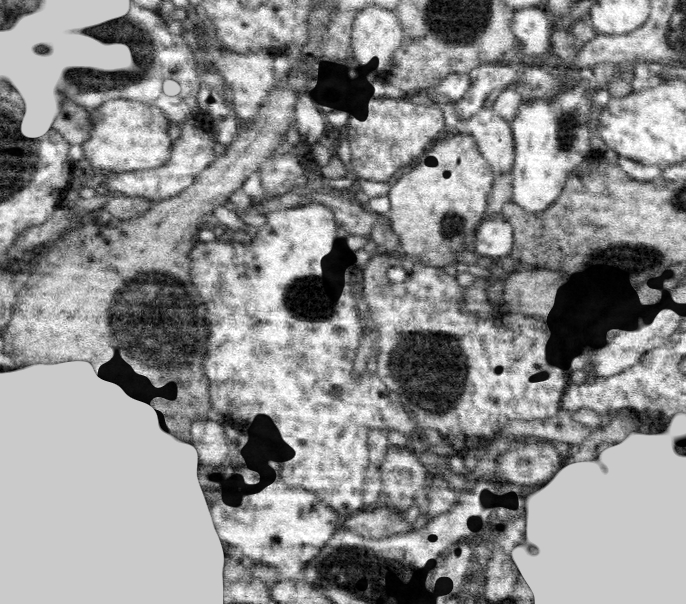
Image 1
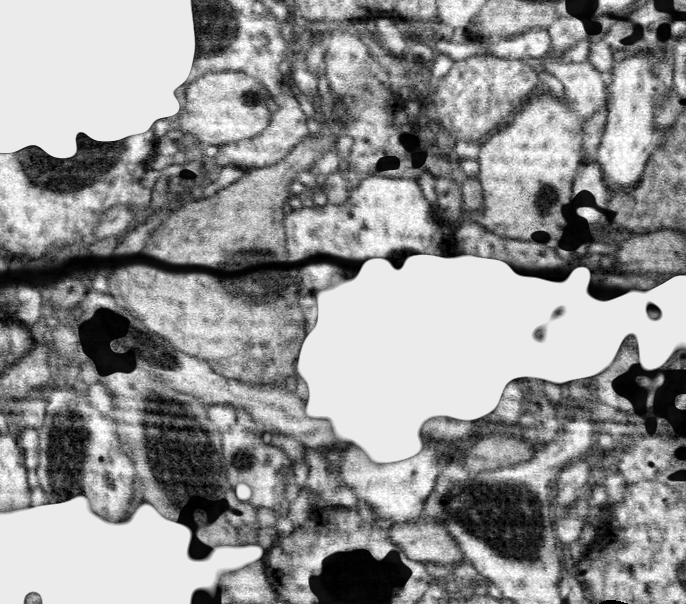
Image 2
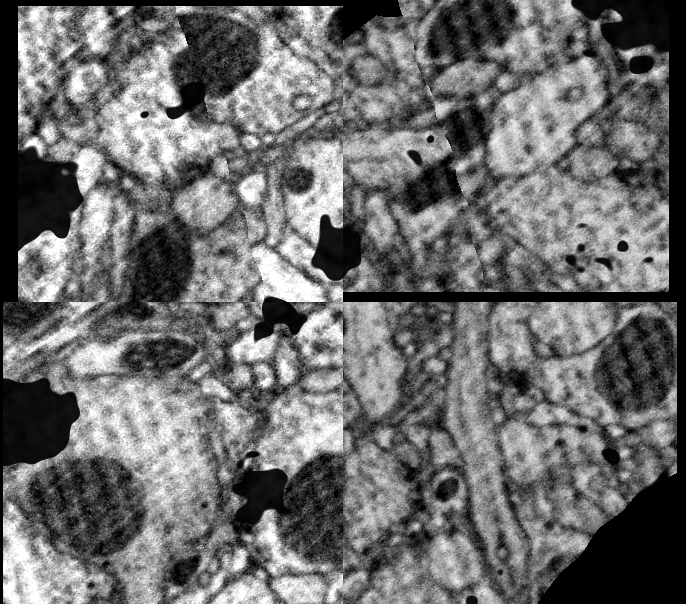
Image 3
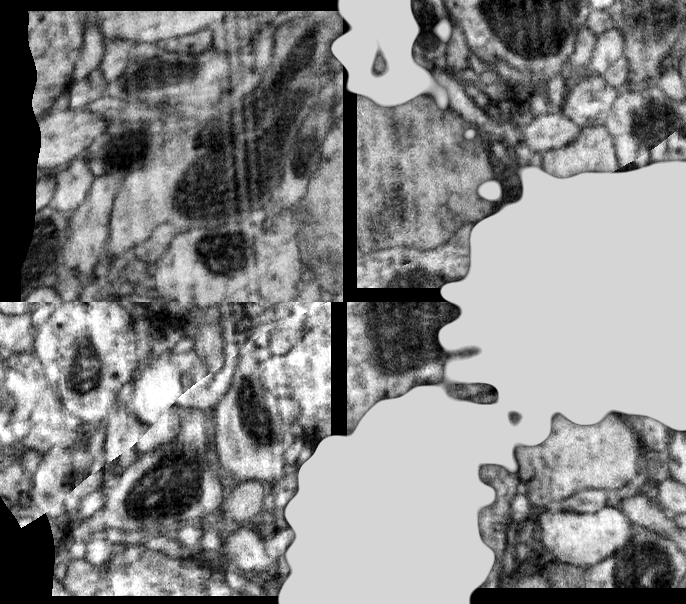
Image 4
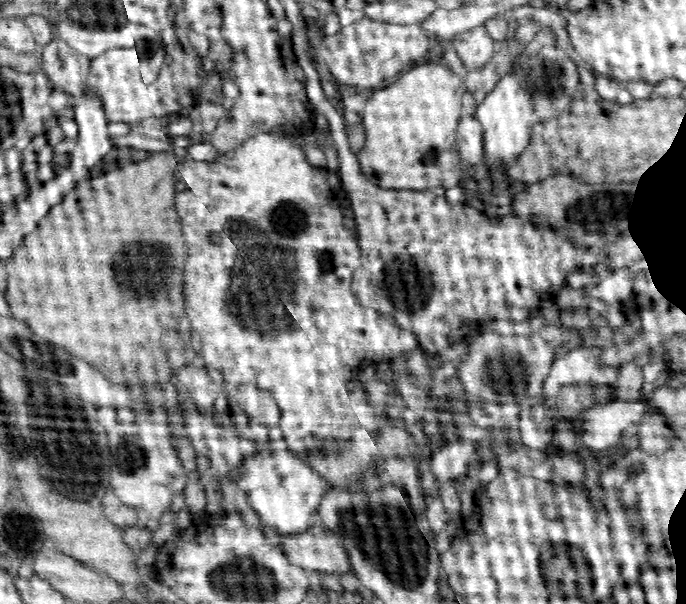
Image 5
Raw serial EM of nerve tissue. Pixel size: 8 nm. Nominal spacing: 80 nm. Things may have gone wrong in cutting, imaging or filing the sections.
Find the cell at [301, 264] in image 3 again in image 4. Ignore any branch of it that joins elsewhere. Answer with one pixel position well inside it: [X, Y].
[669, 496]

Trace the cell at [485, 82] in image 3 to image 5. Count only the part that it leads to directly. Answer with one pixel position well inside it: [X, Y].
[318, 549]

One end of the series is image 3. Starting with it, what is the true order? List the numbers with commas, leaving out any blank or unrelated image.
3, 1, 2, 5, 4

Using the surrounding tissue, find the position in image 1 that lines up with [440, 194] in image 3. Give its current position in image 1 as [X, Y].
[376, 567]

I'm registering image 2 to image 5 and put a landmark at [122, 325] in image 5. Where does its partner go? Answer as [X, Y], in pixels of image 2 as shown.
[232, 317]

